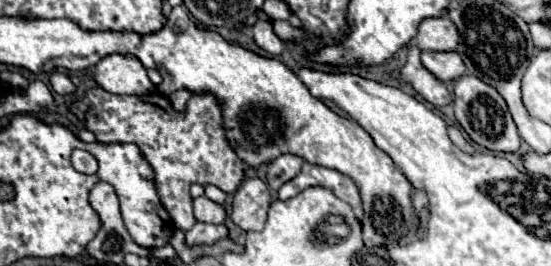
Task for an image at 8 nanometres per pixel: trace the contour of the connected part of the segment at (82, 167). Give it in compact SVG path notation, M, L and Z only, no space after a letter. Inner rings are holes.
M73 150L71 154L72 166L80 173L87 175L95 174L98 170L97 160L87 151Z

